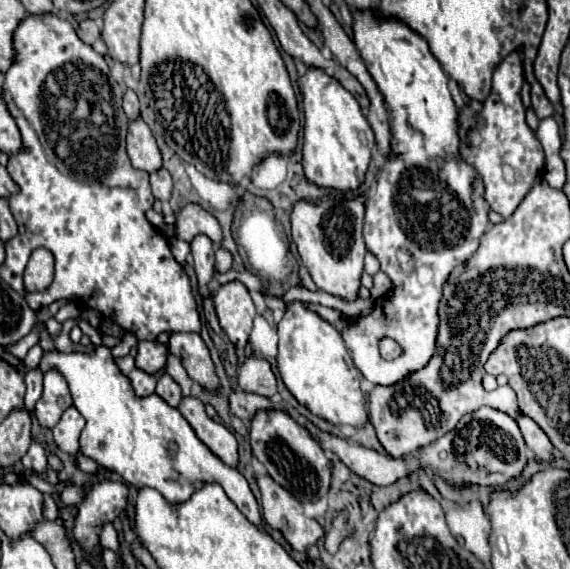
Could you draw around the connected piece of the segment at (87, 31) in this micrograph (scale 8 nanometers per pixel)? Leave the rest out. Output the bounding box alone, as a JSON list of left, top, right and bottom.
[80,20,102,44]

